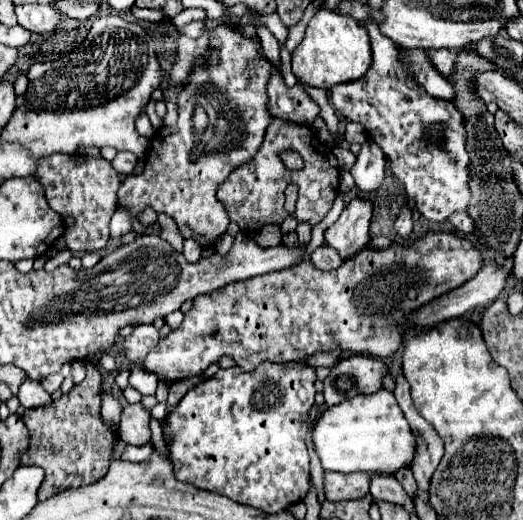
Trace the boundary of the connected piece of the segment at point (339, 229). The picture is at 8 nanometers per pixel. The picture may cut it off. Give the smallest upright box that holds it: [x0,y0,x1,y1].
[326,198,374,260]

